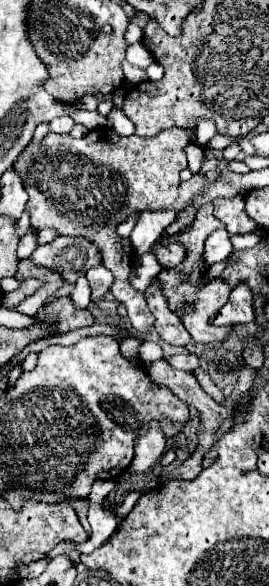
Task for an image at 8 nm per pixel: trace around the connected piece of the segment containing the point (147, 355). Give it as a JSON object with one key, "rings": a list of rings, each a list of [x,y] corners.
{"rings":[[[152,341],[143,342],[143,345],[139,346],[139,358],[143,362],[155,362],[155,360],[161,360],[163,358],[163,350],[161,346]]]}

